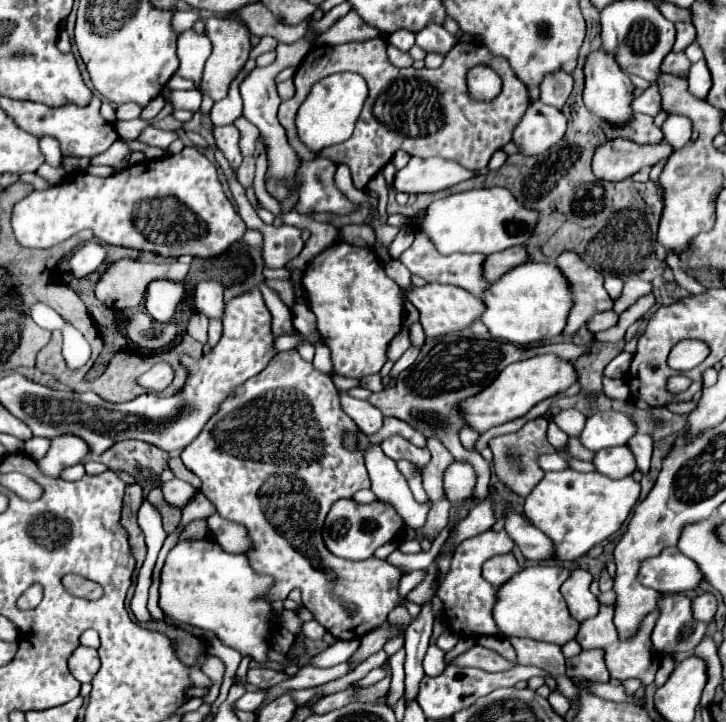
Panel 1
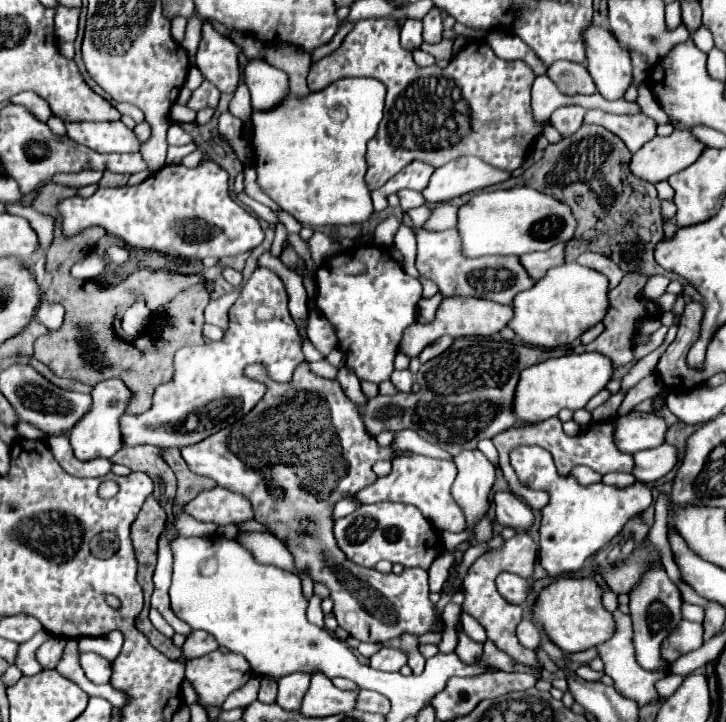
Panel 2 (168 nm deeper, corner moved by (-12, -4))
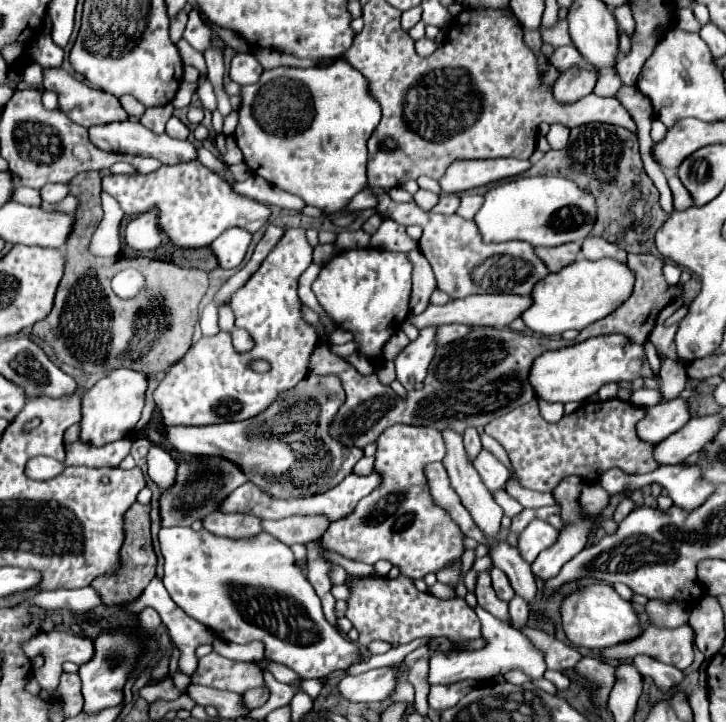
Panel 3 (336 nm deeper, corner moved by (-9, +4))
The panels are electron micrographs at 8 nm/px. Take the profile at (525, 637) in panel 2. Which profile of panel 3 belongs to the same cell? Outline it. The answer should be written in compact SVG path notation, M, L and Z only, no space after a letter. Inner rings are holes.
M513 597L509 601L509 617L513 621L513 625L525 625L529 619L529 605L525 603L525 599L521 597Z

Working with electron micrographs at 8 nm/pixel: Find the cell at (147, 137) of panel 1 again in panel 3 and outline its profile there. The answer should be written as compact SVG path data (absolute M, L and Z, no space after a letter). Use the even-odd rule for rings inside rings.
M171 117L167 121L167 135L175 137L175 139L187 139L189 137L189 129L177 117Z

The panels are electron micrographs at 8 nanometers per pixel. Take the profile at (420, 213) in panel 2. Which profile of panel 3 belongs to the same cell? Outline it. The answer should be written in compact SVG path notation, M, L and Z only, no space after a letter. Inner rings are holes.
M441 193L439 195L439 203L431 209L433 213L441 213L441 215L453 215L459 207L459 195L449 195L449 193Z

